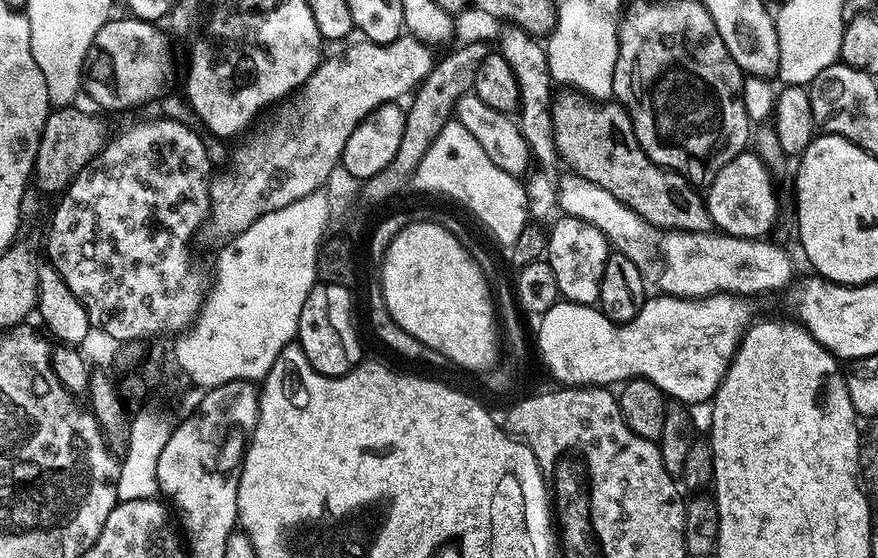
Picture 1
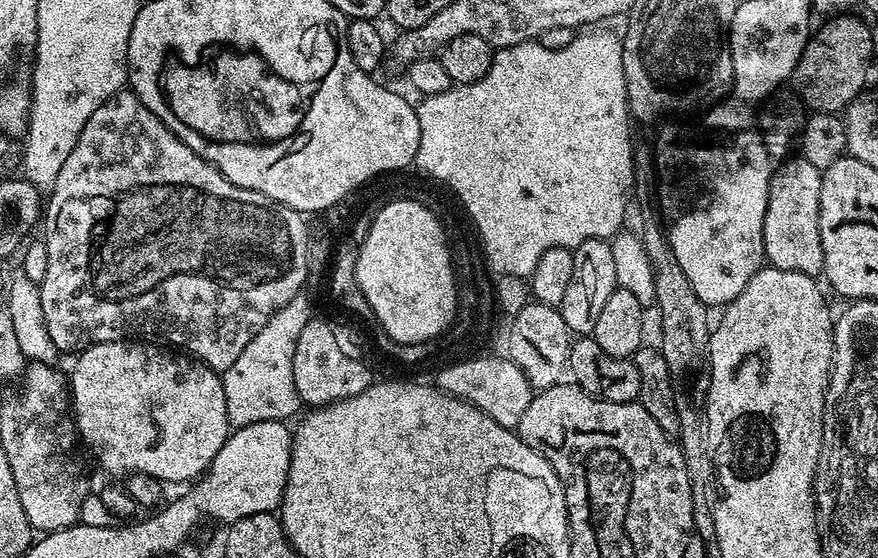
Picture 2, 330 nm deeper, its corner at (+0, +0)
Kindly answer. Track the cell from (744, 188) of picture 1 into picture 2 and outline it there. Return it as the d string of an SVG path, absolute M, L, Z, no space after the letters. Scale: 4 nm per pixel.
M806 159L787 160L772 173L764 223L764 259L778 270L794 270L816 278L824 271L820 233L822 172Z

